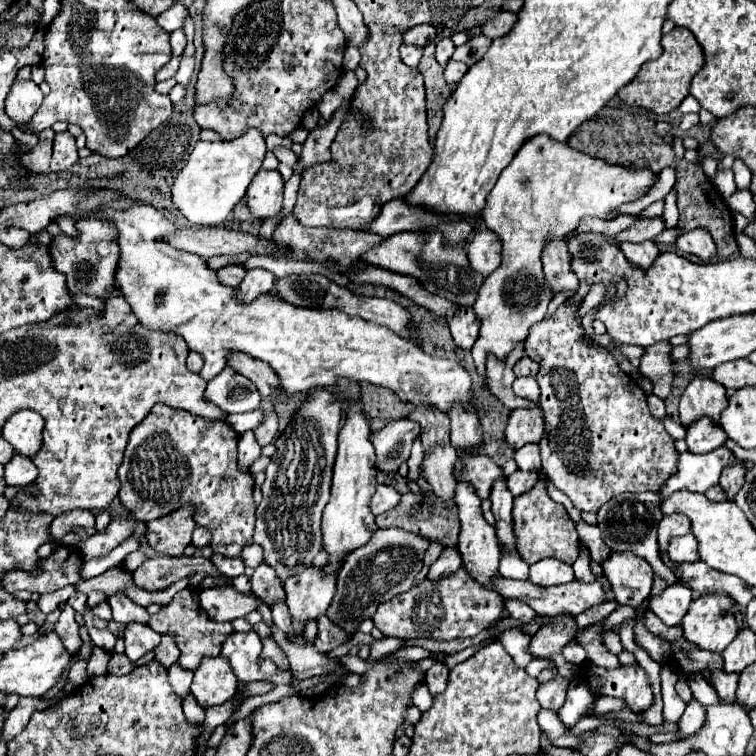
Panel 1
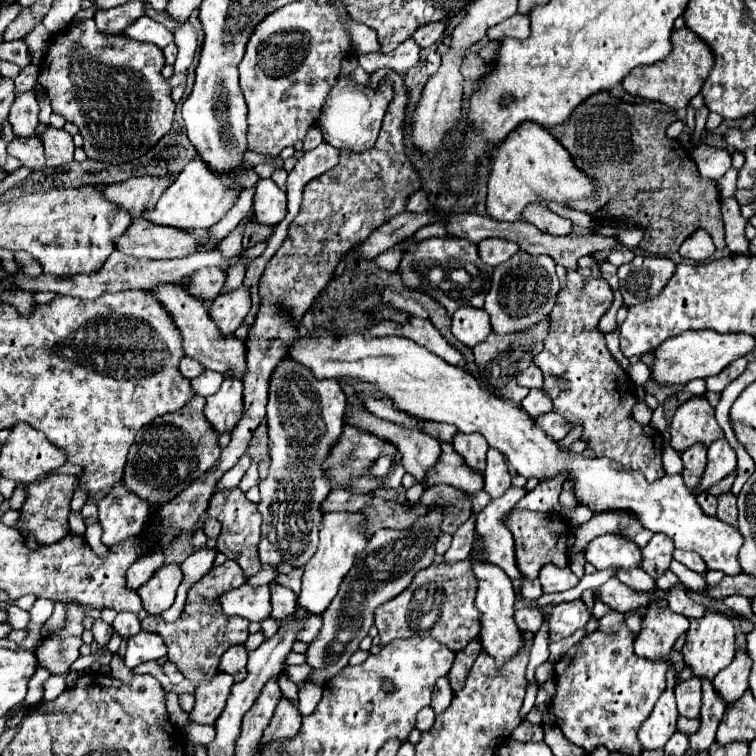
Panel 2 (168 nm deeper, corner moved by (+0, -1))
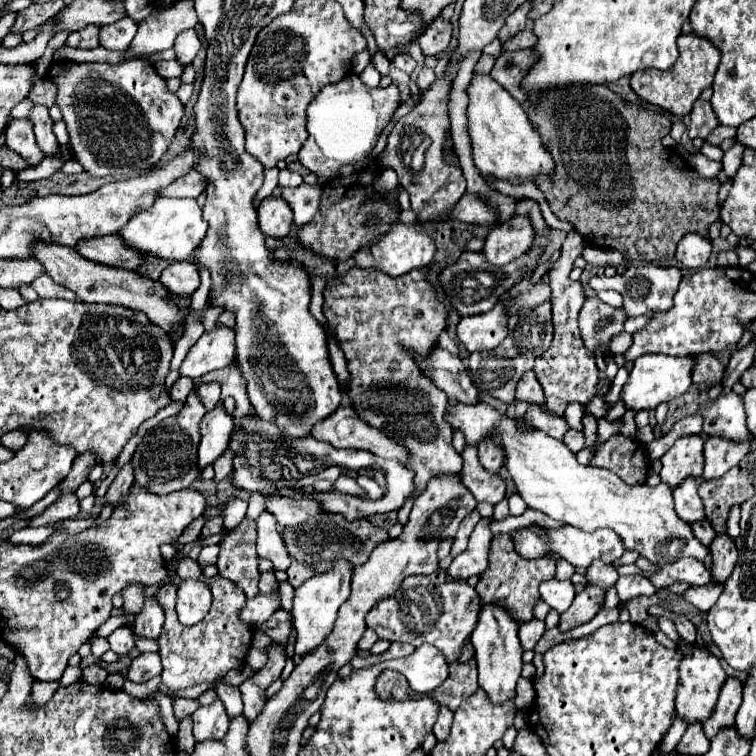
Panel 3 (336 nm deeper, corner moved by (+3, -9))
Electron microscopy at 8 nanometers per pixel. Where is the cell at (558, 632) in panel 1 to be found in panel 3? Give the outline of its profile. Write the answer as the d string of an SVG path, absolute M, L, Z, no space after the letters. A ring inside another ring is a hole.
M596 585L586 587L584 591L580 591L574 597L574 603L570 605L570 609L560 615L558 629L566 633L566 631L572 631L572 629L588 623L600 611L602 603L604 603L604 591Z

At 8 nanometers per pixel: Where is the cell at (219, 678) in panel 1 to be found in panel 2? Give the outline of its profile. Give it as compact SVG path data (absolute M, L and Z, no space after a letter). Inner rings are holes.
M217 673L211 681L203 681L203 685L195 691L195 707L191 711L191 721L201 725L213 725L231 693L235 681L227 677L227 673Z

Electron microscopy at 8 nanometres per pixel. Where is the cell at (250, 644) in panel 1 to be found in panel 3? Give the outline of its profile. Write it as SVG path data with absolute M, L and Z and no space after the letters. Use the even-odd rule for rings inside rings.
M220 681L220 683L216 685L216 693L218 693L218 697L224 701L228 717L236 717L236 715L242 713L242 697L240 697L240 689L238 689L238 687Z

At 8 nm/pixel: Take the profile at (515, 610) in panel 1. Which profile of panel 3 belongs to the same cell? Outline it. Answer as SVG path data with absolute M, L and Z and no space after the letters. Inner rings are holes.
M528 621L528 623L520 623L520 629L518 629L518 637L520 637L520 643L522 647L528 651L528 649L534 649L534 645L538 643L538 639L542 637L542 633L546 631L544 627L544 621Z

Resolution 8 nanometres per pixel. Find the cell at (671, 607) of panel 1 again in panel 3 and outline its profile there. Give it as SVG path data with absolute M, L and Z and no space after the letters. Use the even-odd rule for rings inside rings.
M594 561L588 569L586 569L586 579L592 583L592 585L598 585L602 587L604 591L612 589L618 581L618 573L612 565L606 565L602 561Z

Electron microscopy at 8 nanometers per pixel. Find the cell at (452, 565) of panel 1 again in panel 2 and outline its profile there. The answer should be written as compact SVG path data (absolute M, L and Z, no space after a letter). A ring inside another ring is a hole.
M475 515L469 517L455 533L453 533L453 543L449 547L449 551L445 553L445 561L461 561L467 559L471 553L471 545L473 545L473 535L475 533Z

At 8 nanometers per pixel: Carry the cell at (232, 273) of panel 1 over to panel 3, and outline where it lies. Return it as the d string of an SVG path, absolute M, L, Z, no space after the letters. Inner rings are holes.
M180 261L180 263L172 263L168 265L162 275L160 275L160 283L178 297L192 297L194 291L200 285L200 275L194 263L190 261Z

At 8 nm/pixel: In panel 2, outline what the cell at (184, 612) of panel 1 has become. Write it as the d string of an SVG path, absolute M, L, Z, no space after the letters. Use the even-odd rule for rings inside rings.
M227 559L223 565L213 567L205 577L201 577L197 583L191 585L191 589L187 591L187 601L185 601L185 609L181 613L181 617L173 623L163 621L161 617L147 617L141 621L143 631L149 633L157 633L163 637L165 645L167 645L167 659L171 663L177 665L177 669L193 683L201 683L207 681L211 677L217 675L217 667L219 667L219 659L221 655L233 647L233 645L243 645L247 639L247 627L249 621L243 621L241 617L227 617L219 605L219 597L225 591L237 589L247 581L243 569L239 569L239 565L231 559Z

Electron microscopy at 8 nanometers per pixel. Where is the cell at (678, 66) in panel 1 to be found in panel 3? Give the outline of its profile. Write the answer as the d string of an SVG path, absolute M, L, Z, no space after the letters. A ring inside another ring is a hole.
M692 33L678 37L678 49L680 49L680 57L668 71L658 71L658 69L636 71L630 77L630 87L640 99L662 107L676 117L684 117L692 111L692 105L700 97L700 93L712 85L716 67L720 63L720 51L708 39L696 37Z

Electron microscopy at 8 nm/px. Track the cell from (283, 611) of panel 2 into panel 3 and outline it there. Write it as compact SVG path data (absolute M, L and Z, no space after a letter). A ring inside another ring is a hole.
M274 571L262 573L258 587L260 587L260 593L262 593L262 595L272 595L272 593L278 589L278 581L276 581L276 577L274 577Z

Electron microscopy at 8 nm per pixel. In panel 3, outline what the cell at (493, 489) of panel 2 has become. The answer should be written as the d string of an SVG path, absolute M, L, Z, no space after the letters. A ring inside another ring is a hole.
M482 441L478 447L480 453L480 463L484 465L484 469L488 473L498 473L504 465L504 453L500 449L500 445L496 445L494 441Z

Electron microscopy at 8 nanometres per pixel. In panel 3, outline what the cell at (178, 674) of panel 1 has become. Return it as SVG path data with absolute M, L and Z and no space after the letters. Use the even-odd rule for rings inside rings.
M190 715L180 721L180 731L178 731L176 743L178 743L178 745L176 745L178 749L182 749L182 751L186 751L186 753L192 753L192 749L194 749L194 745L196 745L196 739L192 737L192 719L190 719Z

